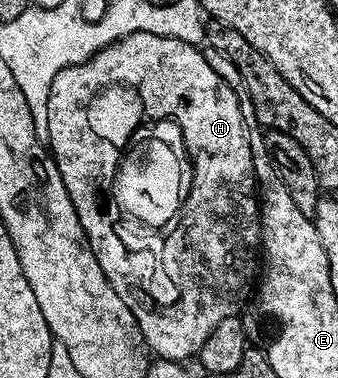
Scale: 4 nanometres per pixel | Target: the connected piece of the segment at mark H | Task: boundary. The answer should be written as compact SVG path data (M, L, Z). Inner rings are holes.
M135 32L111 43L98 54L92 54L86 62L63 68L63 72L51 80L51 92L43 114L47 149L59 168L59 176L63 176L71 204L75 204L79 224L83 224L90 242L102 242L102 246L95 249L95 260L99 260L99 268L103 268L103 276L107 276L111 288L119 292L119 300L123 300L123 304L131 310L143 332L146 347L164 361L183 362L188 354L196 355L219 320L240 315L246 309L259 274L259 255L263 250L259 187L251 156L251 138L245 135L247 116L239 108L237 93L224 82L219 72L215 72L215 68L211 68L211 64L207 64L204 53L198 47L178 38ZM156 119L177 122L193 165L192 190L183 203L183 214L189 217L189 239L185 242L185 255L181 258L180 294L175 306L183 314L178 318L171 314L172 311L164 310L158 301L158 295L163 290L153 277L159 270L159 263L143 256L143 236L132 240L117 238L112 220L101 207L101 182L112 179L118 169L118 166L109 166L109 158L105 158L105 170L101 170L101 162L97 162L97 154L105 150L101 142L128 143L133 129L140 122L145 124Z

